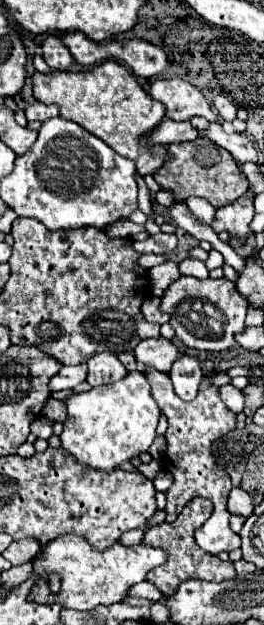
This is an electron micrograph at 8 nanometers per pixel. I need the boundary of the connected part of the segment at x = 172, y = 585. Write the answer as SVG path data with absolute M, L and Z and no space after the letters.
M196 497L194 501L188 501L188 503L186 503L186 507L182 509L182 513L178 515L178 519L176 519L174 523L156 525L156 527L152 527L152 529L146 533L146 537L144 537L142 543L152 545L152 547L160 547L160 549L164 549L164 551L168 553L168 561L166 561L164 565L156 567L154 571L150 571L150 575L148 575L148 581L154 583L154 585L164 593L164 597L172 595L172 593L178 589L178 585L180 585L182 581L186 581L186 579L226 581L226 579L234 579L234 577L236 577L236 571L234 571L232 561L220 561L216 555L210 555L210 553L202 551L202 549L196 545L196 541L194 541L194 531L206 523L206 519L210 517L212 509L214 509L214 507L210 505L210 501Z

